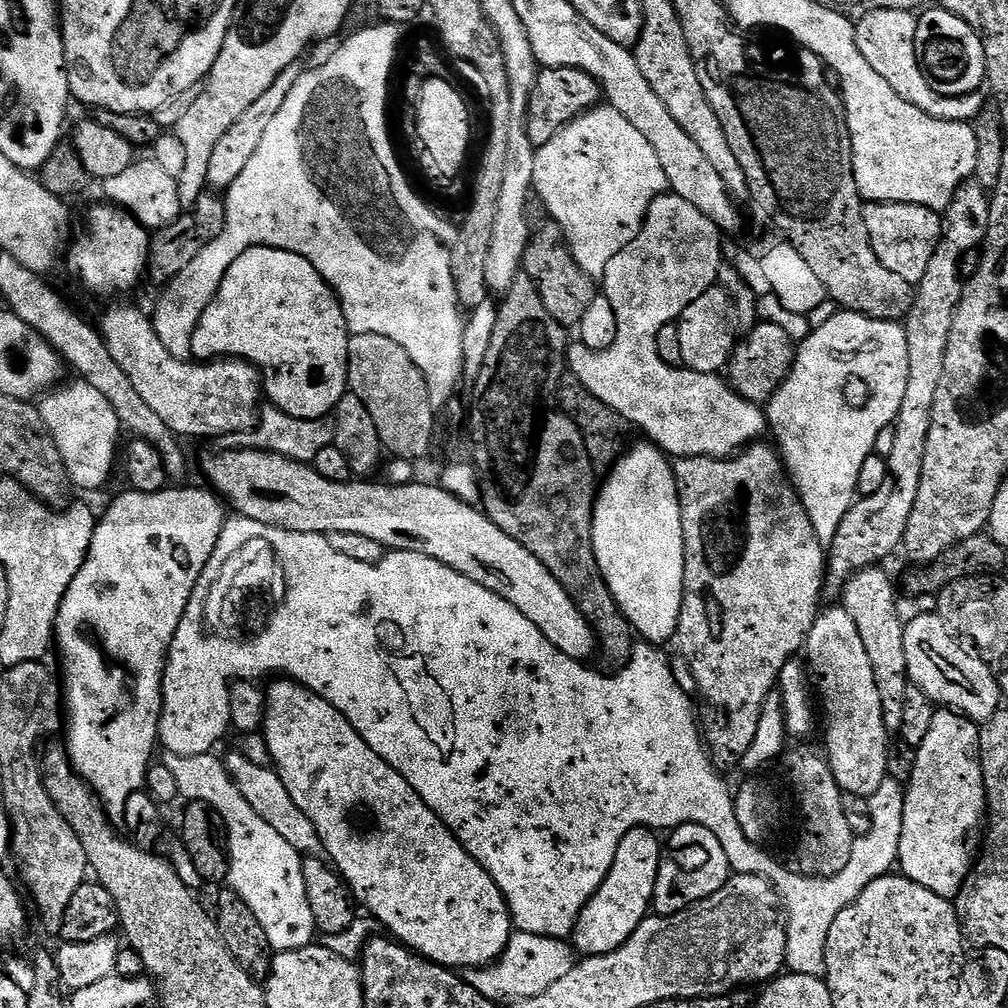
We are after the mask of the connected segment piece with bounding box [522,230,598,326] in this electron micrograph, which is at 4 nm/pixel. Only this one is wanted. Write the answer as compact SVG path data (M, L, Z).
M540 232L531 237L527 248L524 249L523 271L536 283L538 294L542 298L542 306L561 326L579 325L582 314L586 314L586 306L590 306L593 296L597 295L598 288L592 285L591 277L588 277L578 266L578 262L572 256L568 245L561 233Z

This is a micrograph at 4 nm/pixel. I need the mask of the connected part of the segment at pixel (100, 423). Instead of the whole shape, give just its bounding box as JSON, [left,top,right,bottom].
[38,382,122,492]

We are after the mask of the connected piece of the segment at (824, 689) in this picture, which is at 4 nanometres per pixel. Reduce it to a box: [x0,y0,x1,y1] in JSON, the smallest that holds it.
[806,606,890,798]

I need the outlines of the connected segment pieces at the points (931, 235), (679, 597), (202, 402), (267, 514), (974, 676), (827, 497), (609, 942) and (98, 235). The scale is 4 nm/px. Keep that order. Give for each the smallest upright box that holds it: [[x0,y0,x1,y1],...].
[[864,203,941,285],[592,442,684,646],[98,304,262,438],[204,448,598,661],[904,615,1002,722],[766,310,910,545],[570,828,662,957],[67,202,150,294]]

